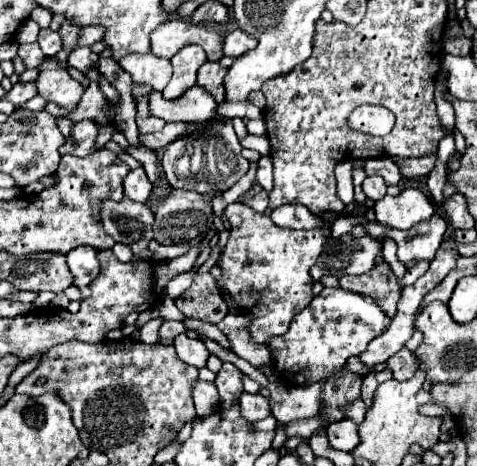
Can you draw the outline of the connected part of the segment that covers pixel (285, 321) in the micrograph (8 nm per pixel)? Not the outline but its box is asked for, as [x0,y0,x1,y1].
[219,202,331,342]

